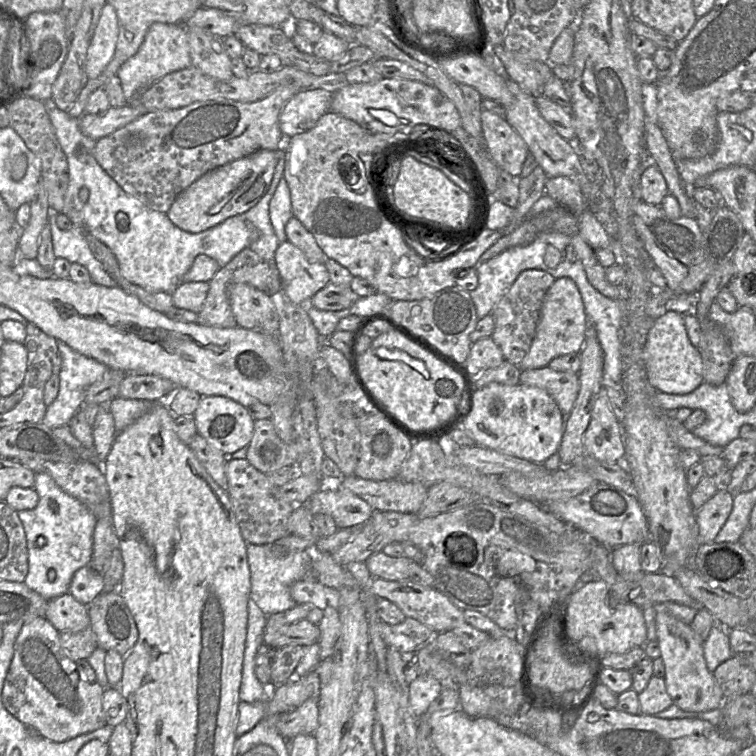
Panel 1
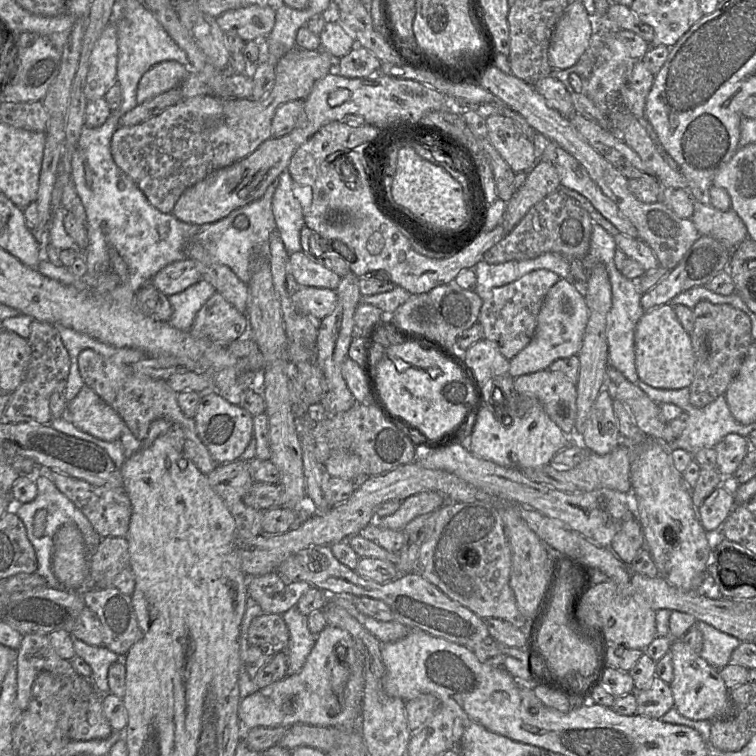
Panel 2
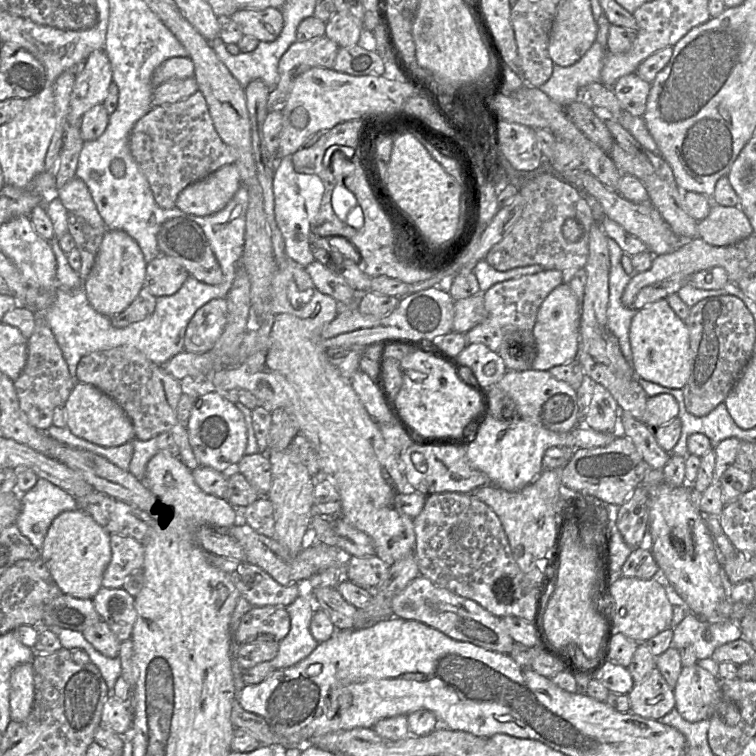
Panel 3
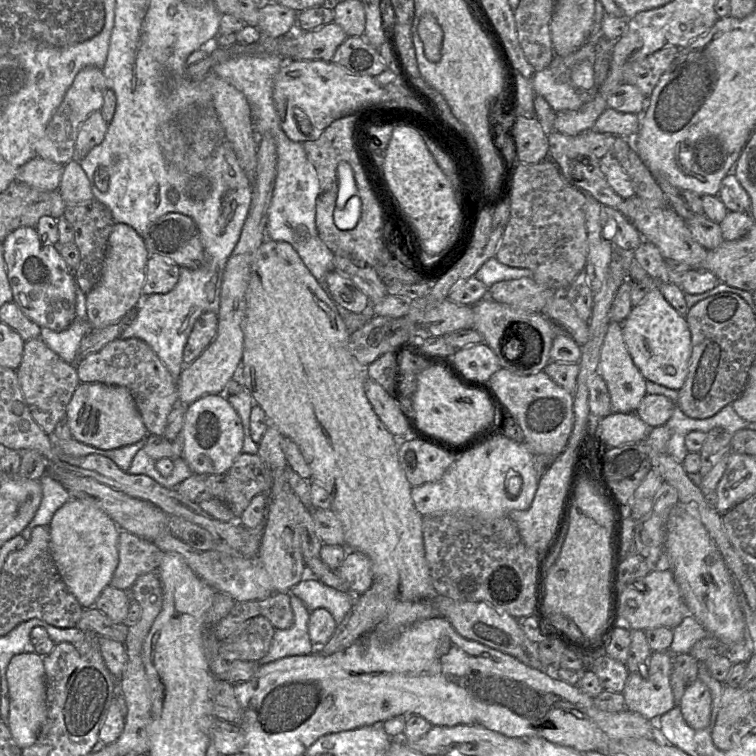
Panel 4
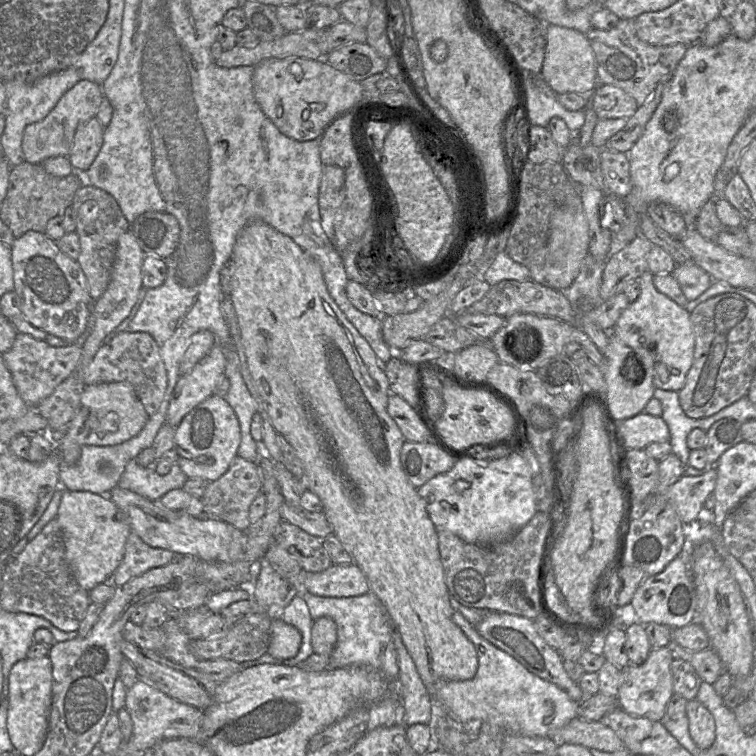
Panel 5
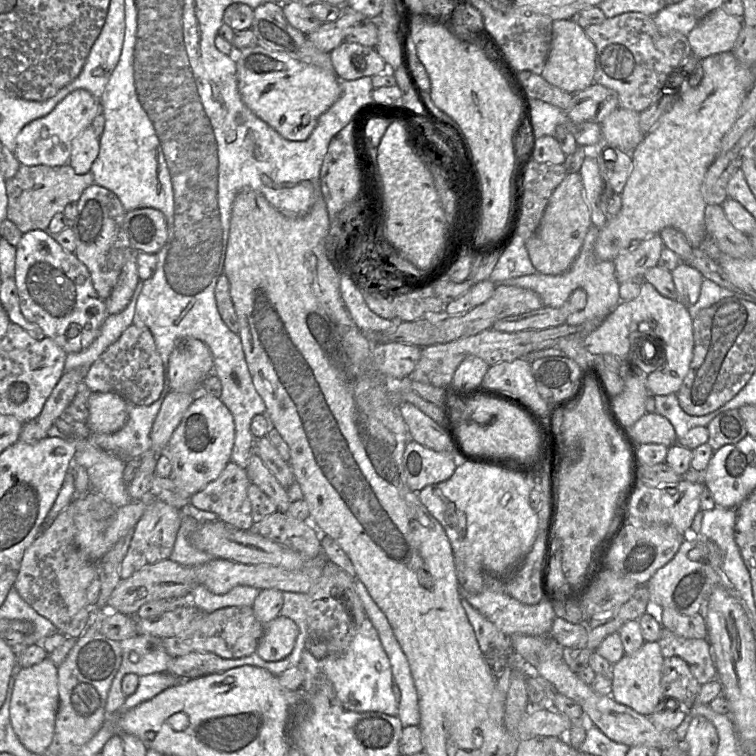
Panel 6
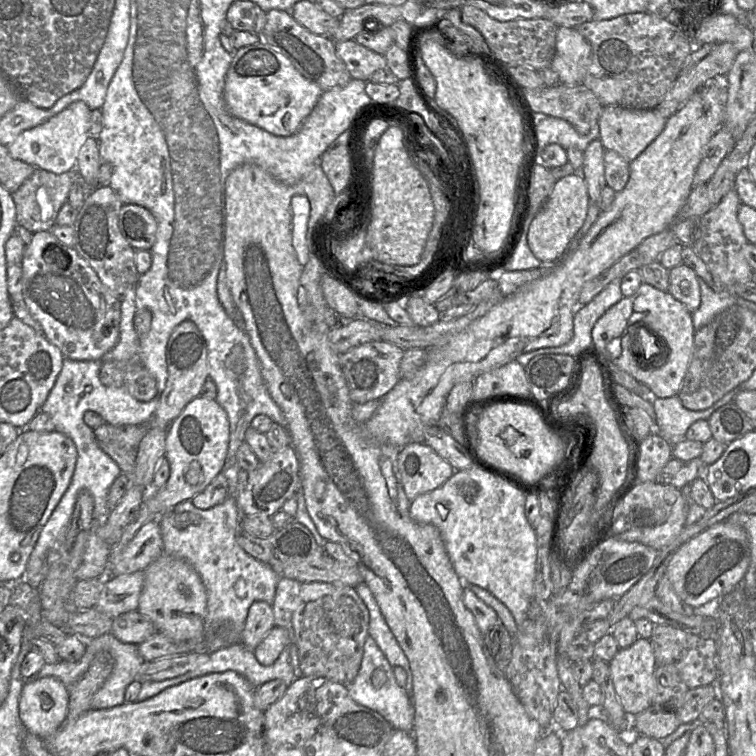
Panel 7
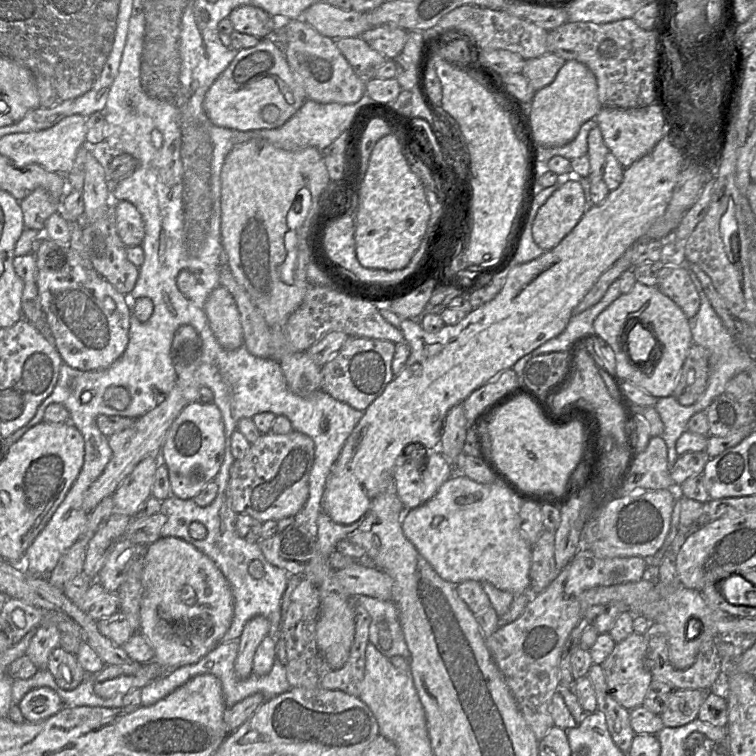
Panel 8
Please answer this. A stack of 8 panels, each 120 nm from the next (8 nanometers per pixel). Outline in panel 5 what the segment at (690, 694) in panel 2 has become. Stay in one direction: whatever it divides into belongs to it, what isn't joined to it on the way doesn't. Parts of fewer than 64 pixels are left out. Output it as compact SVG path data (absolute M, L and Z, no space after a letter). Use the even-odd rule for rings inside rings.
M695 698L687 702L686 716L692 740L699 748L709 748L716 737L715 720L711 712Z

